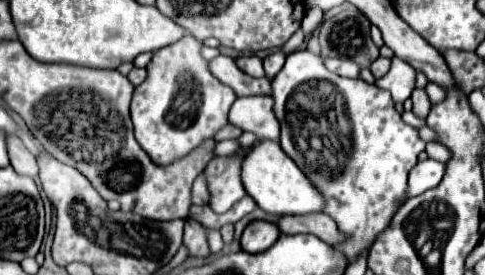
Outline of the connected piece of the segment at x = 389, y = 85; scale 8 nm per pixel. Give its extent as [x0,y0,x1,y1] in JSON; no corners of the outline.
[375,58,417,102]

